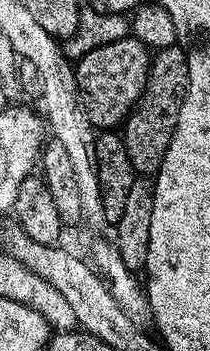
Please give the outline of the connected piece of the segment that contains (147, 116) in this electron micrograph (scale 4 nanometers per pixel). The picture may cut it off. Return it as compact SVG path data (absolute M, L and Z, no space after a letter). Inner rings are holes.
M176 43L164 49L154 50L143 93L121 126L121 136L127 148L129 163L133 163L136 174L158 173L165 159L165 151L173 139L177 115L181 115L181 103L188 83L189 63L182 45Z

